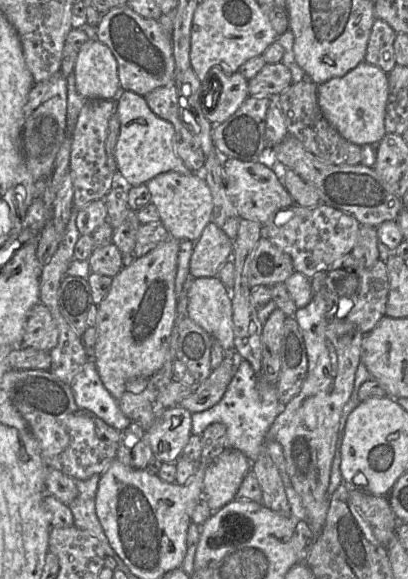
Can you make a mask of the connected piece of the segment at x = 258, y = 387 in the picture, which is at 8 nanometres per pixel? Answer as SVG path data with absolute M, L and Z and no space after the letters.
M239 360L237 371L222 399L213 407L192 414L191 433L201 436L209 425L223 423L227 429L226 448L240 450L250 462L255 462L262 453L267 454L278 469L292 515L297 519L297 522L305 521L306 512L287 473L282 446L276 441L266 443L266 434L284 407L278 401L277 387L263 378L263 370L261 375L257 376L248 361Z

